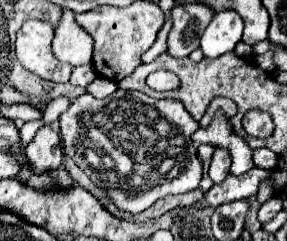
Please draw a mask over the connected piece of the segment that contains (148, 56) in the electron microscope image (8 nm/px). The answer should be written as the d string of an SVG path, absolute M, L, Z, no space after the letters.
M167 16L167 20L165 20L165 24L161 26L161 30L159 30L159 34L157 34L157 40L155 40L155 44L143 54L143 62L147 64L147 62L153 62L159 54L163 54L165 50L167 50L167 34L169 34L169 30L171 30L171 18Z

